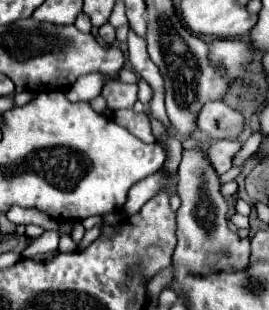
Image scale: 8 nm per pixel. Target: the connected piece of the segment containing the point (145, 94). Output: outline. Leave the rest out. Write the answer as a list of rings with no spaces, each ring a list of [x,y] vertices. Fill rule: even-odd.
[[[140,79],[140,81],[138,81],[138,85],[140,85],[138,99],[144,103],[144,113],[148,115],[148,105],[150,105],[150,99],[152,99],[152,87],[150,87],[144,79]]]

